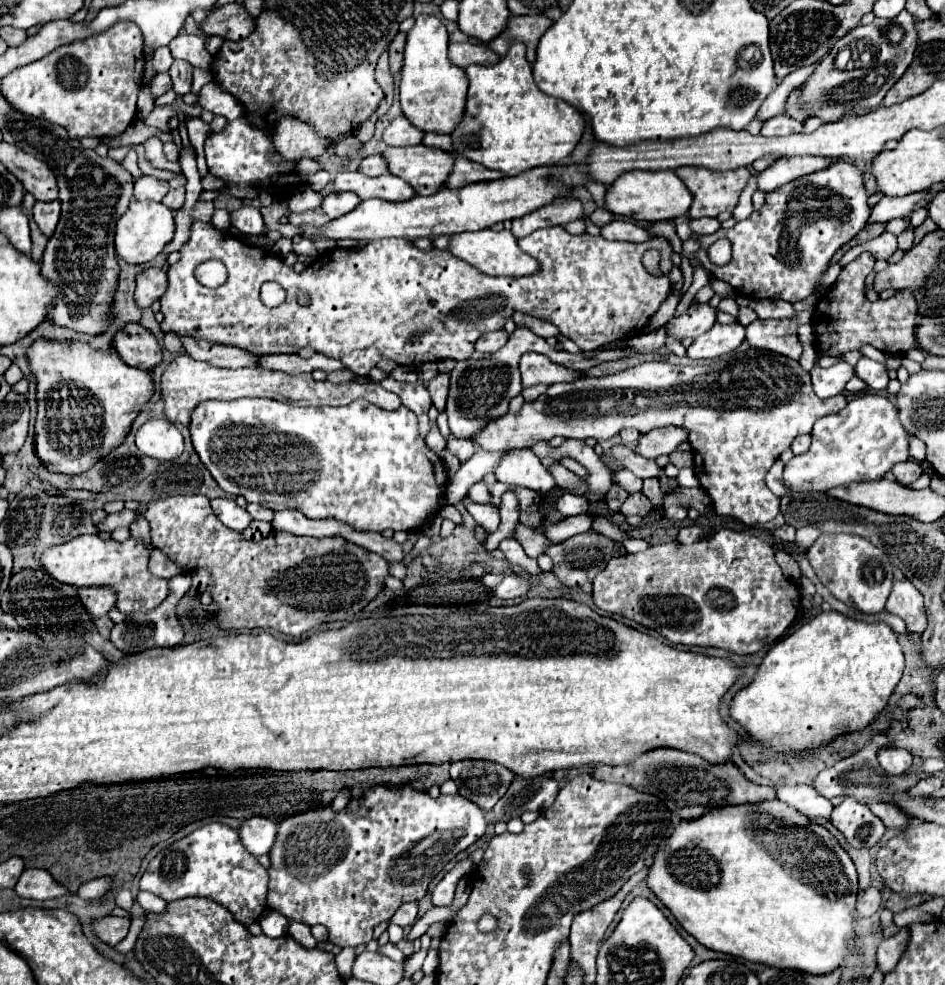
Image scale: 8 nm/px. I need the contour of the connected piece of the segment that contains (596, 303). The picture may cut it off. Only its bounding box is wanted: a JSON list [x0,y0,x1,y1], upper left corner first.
[161,221,673,377]

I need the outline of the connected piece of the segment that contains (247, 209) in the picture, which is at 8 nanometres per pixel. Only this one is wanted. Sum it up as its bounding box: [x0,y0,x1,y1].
[231,205,265,235]

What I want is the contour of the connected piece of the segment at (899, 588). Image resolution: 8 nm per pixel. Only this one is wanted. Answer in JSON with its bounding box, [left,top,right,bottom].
[885,579,927,635]

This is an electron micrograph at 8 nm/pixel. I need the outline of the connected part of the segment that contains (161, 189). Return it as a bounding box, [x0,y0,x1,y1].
[135,175,169,201]

